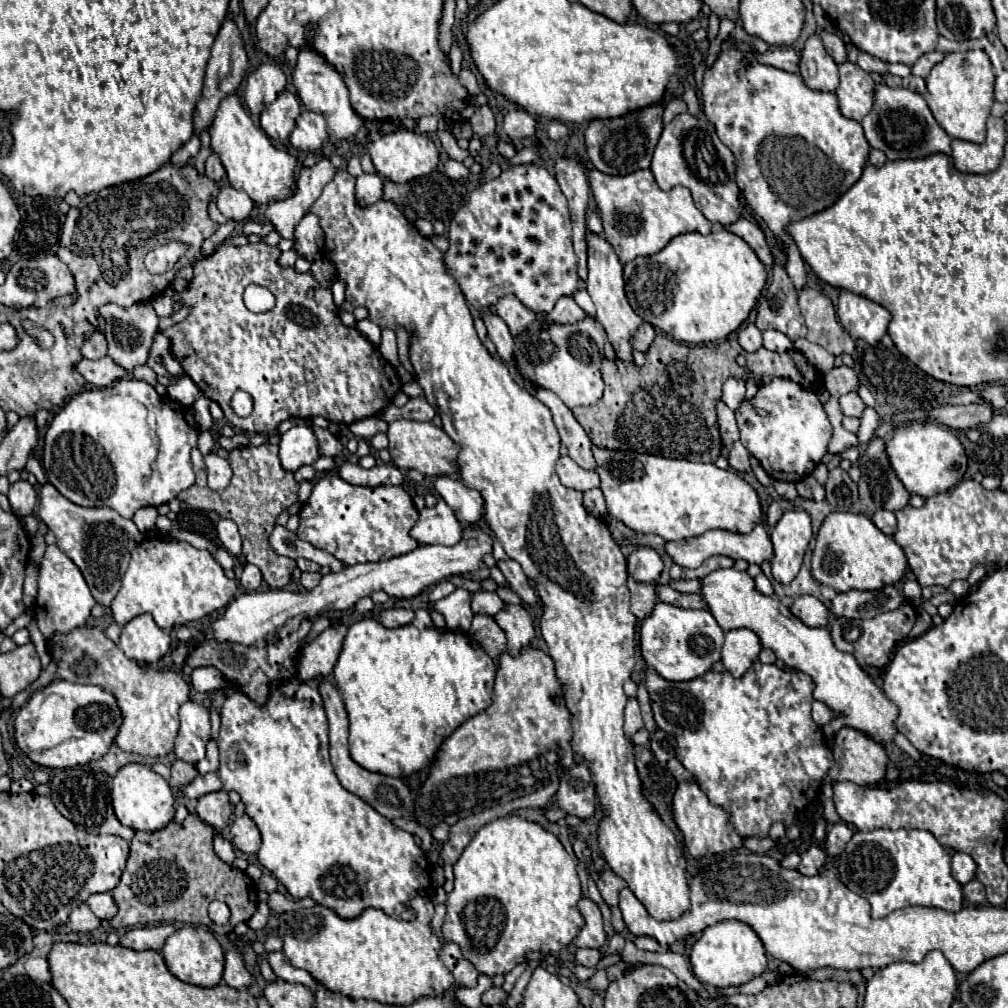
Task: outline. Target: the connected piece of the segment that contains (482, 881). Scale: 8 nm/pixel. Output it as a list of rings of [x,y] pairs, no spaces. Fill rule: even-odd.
[[[507,815],[481,827],[455,863],[455,887],[445,901],[447,915],[443,923],[443,939],[447,943],[457,943],[465,959],[475,965],[481,975],[507,975],[515,965],[523,963],[525,955],[531,951],[557,955],[573,943],[585,925],[577,911],[579,899],[581,885],[575,863],[559,839],[537,823]]]

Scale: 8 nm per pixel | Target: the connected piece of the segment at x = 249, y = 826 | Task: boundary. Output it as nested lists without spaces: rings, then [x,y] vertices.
[[[249,815],[235,819],[231,825],[231,841],[243,853],[257,853],[261,847],[261,833]]]

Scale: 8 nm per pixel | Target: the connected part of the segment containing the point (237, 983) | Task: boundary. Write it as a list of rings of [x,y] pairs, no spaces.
[[[237,947],[227,951],[225,957],[225,971],[223,971],[223,981],[233,987],[233,989],[247,989],[255,985],[255,977],[247,971]]]

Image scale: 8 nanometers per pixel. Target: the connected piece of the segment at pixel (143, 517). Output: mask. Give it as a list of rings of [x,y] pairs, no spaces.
[[[155,507],[139,509],[139,511],[133,515],[133,523],[135,523],[143,533],[155,527],[155,519],[157,519],[157,509],[155,509]]]

